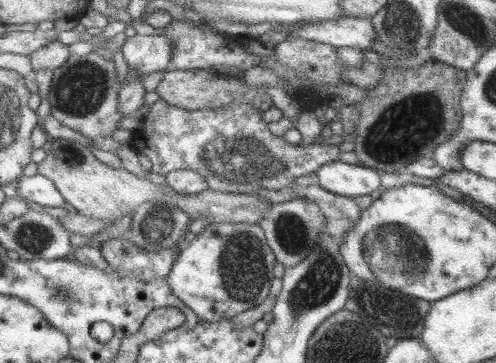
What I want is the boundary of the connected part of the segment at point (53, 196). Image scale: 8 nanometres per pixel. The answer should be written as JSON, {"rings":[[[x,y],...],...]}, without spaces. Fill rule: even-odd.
{"rings":[[[40,173],[32,177],[22,176],[17,182],[16,191],[23,199],[36,202],[44,208],[64,207],[70,209],[60,189],[49,177]]]}

